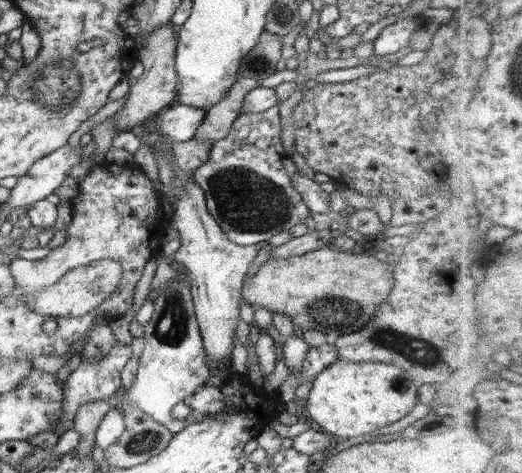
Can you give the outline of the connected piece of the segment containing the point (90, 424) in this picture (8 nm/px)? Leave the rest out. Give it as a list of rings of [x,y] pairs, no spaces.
[[[103,399],[95,402],[87,402],[87,405],[79,407],[75,413],[73,429],[80,432],[81,442],[77,445],[74,454],[90,456],[95,445],[96,430],[107,412],[115,406],[116,400]]]

